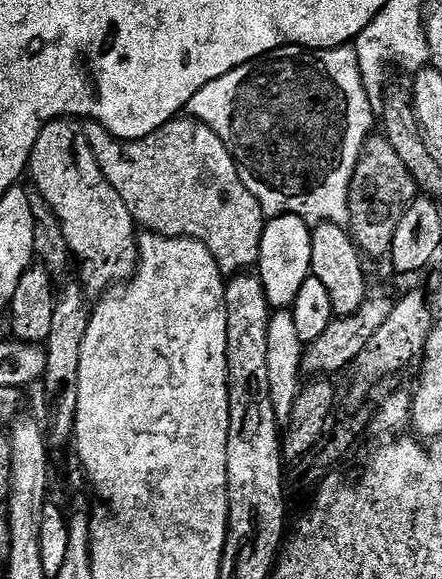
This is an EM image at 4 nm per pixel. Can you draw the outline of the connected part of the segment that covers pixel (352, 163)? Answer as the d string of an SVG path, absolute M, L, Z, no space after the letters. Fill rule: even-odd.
M284 44L282 48L273 50L261 58L251 60L247 64L237 66L237 70L229 70L221 78L209 82L188 102L186 111L194 119L200 120L205 126L209 126L225 142L225 146L231 152L235 160L237 170L241 174L241 182L257 198L257 202L263 208L264 217L272 216L302 216L308 222L326 222L329 224L346 225L349 217L347 207L349 206L349 186L355 173L355 167L359 161L361 150L365 146L368 136L372 135L376 119L371 110L371 103L367 97L367 91L361 78L359 59L354 47L344 46L342 48L300 48L298 44Z

